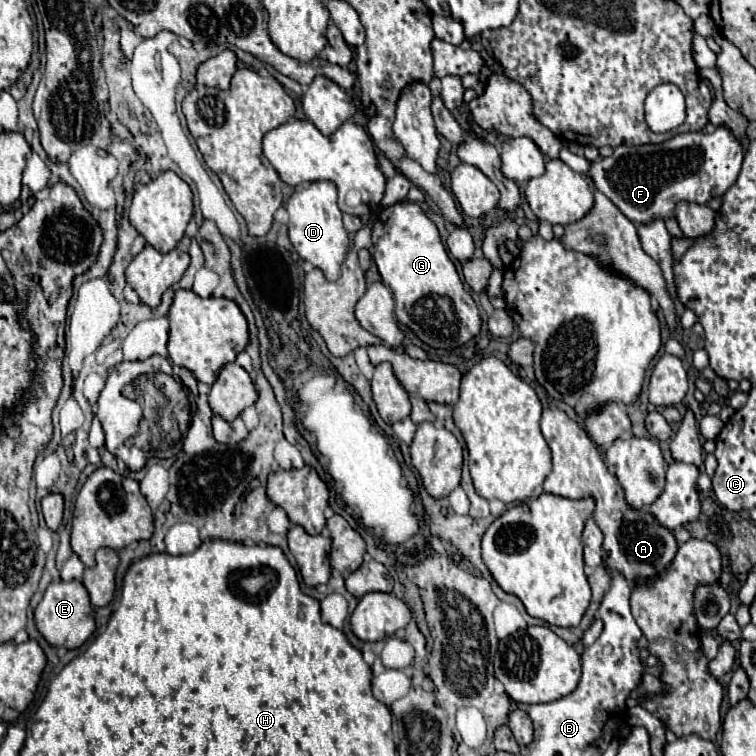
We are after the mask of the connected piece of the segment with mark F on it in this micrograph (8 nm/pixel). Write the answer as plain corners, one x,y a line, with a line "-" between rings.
717,126
713,132
689,132
673,136
665,144
619,146
611,156
589,162
575,156
563,142
559,158
579,174
589,174
599,188
631,222
651,224
655,220
675,218
679,202
707,204
715,196
723,196
737,180
743,162
743,148
735,136

